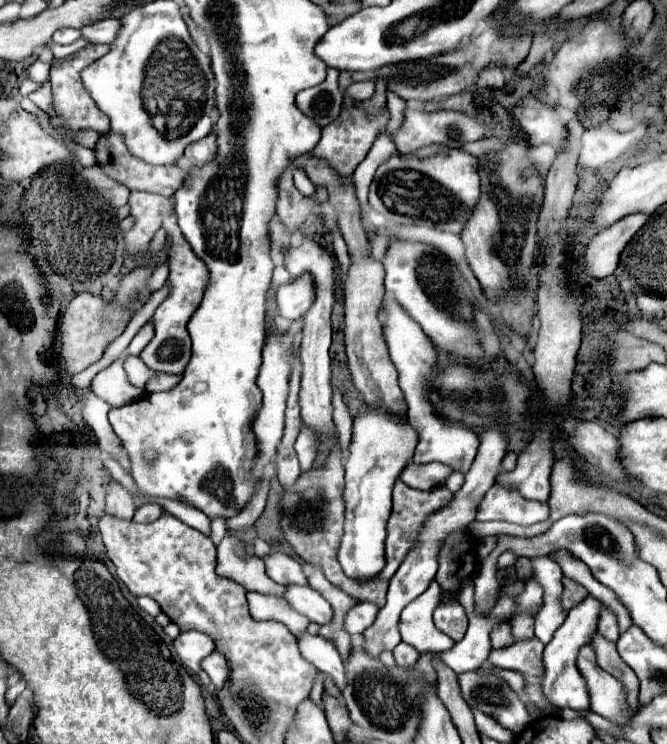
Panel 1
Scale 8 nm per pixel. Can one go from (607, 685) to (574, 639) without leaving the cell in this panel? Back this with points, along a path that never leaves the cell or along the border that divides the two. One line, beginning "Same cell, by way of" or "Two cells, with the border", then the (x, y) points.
Two cells, with the border (589, 710), (591, 701), (588, 684), (585, 682), (581, 672), (579, 672), (576, 661), (579, 650), (591, 643)

